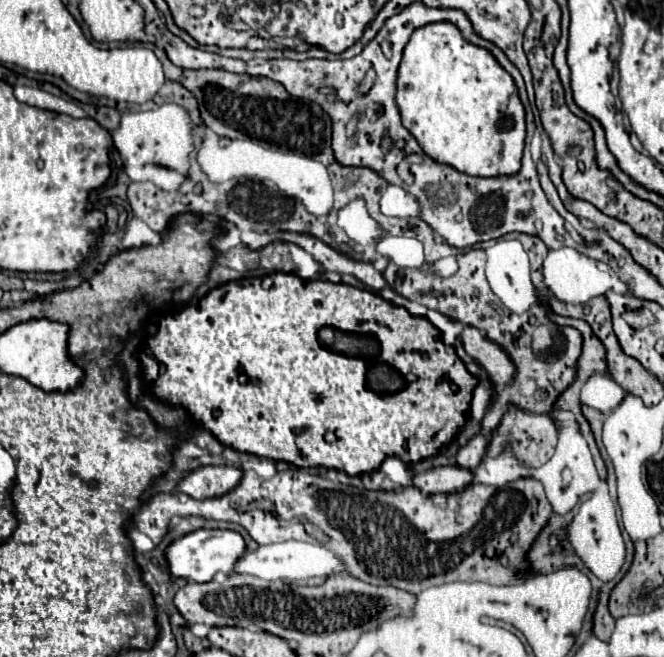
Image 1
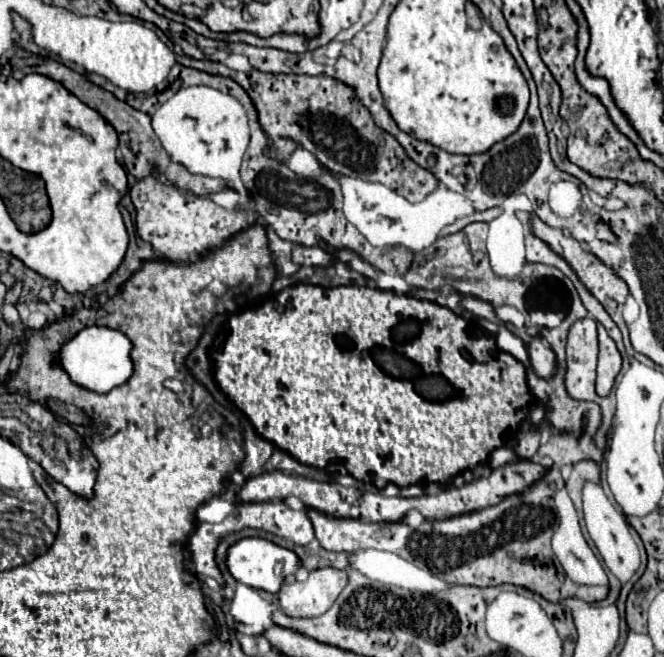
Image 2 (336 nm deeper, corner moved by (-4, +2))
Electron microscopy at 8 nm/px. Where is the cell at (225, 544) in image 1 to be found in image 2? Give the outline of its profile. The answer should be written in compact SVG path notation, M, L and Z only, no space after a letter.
M246 537L242 541L238 541L236 545L232 545L228 549L228 559L226 559L226 565L230 569L230 573L234 575L236 581L244 583L244 585L250 585L254 589L262 589L262 591L268 591L268 593L278 593L280 587L282 587L282 577L278 577L274 573L274 565L276 561L284 561L284 577L290 577L290 575L296 575L298 567L300 567L300 559L294 551L290 549L284 549L268 539L260 539L260 537Z

